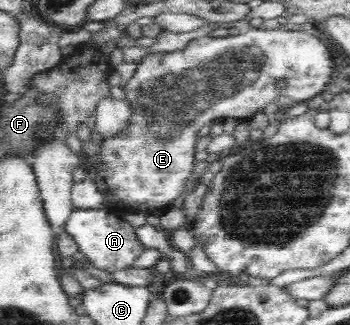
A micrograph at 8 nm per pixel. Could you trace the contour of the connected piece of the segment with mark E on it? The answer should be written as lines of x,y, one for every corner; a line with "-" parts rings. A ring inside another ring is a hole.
282,26
277,29
268,28
252,28
246,32
246,34
239,34
238,36
226,36
226,38
211,38
210,36
204,36
203,38
198,38
188,42
188,45
183,50
178,50
172,53
158,53
158,54
147,54
140,60
137,64
137,68
133,76
126,81
124,92
126,100
131,106
132,114
130,122
128,122
128,128
126,131
121,131
120,134
116,134
114,138
104,138
100,148
99,155
97,156
99,162
96,165
96,161
92,160
92,157
86,156
86,161
92,164
92,168
95,168
94,176
103,176
104,183
108,188
109,193
120,198
122,205
134,206
134,208
139,208
141,211
146,211
147,214
157,214
160,215
168,208
171,208
172,201
180,195
184,195
186,192
186,183
188,178
194,176
193,166
195,165
194,160
194,144
198,140
198,130
202,126
212,125
212,120
214,118
235,118
241,121
247,121
252,114
256,112
263,112
264,107
268,106
270,102
274,102
276,98
280,95
285,95
294,100
294,102
306,102
310,98
322,94
324,89
329,88
328,83
330,78
332,78
332,72
334,72
334,62
332,61
332,56
330,50
326,47
324,42
316,38
314,34
310,34
305,31
295,31
293,29
285,28
-
285,79
287,85
279,91
276,89
276,80

